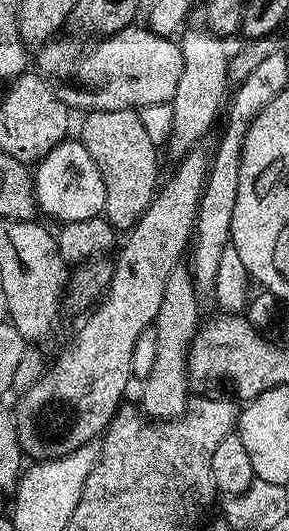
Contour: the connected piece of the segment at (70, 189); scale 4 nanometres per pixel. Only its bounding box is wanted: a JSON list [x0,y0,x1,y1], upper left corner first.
[33,139,105,224]

